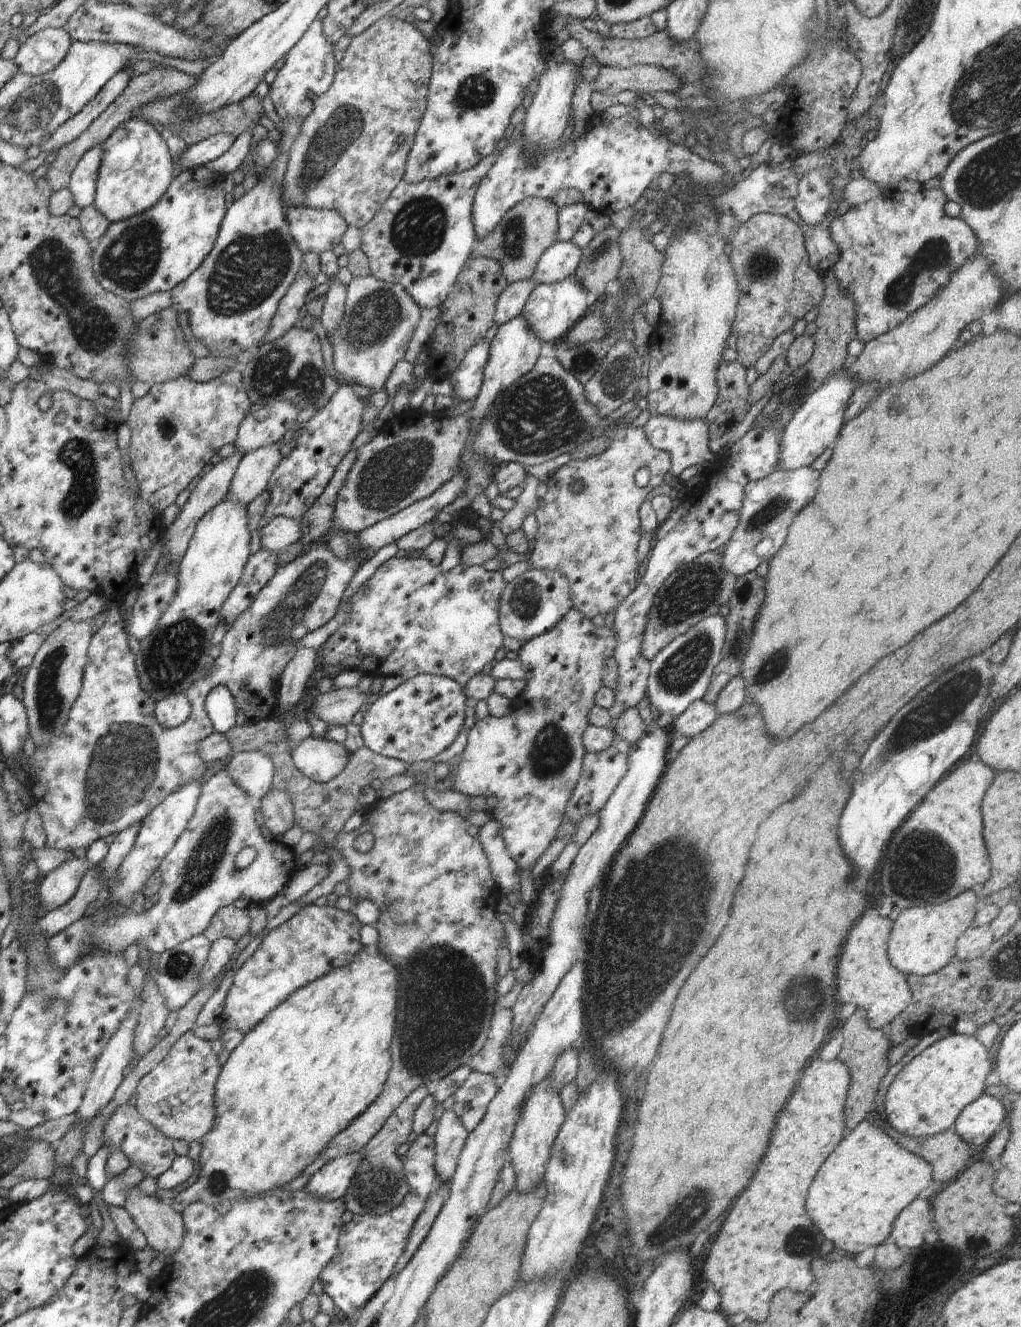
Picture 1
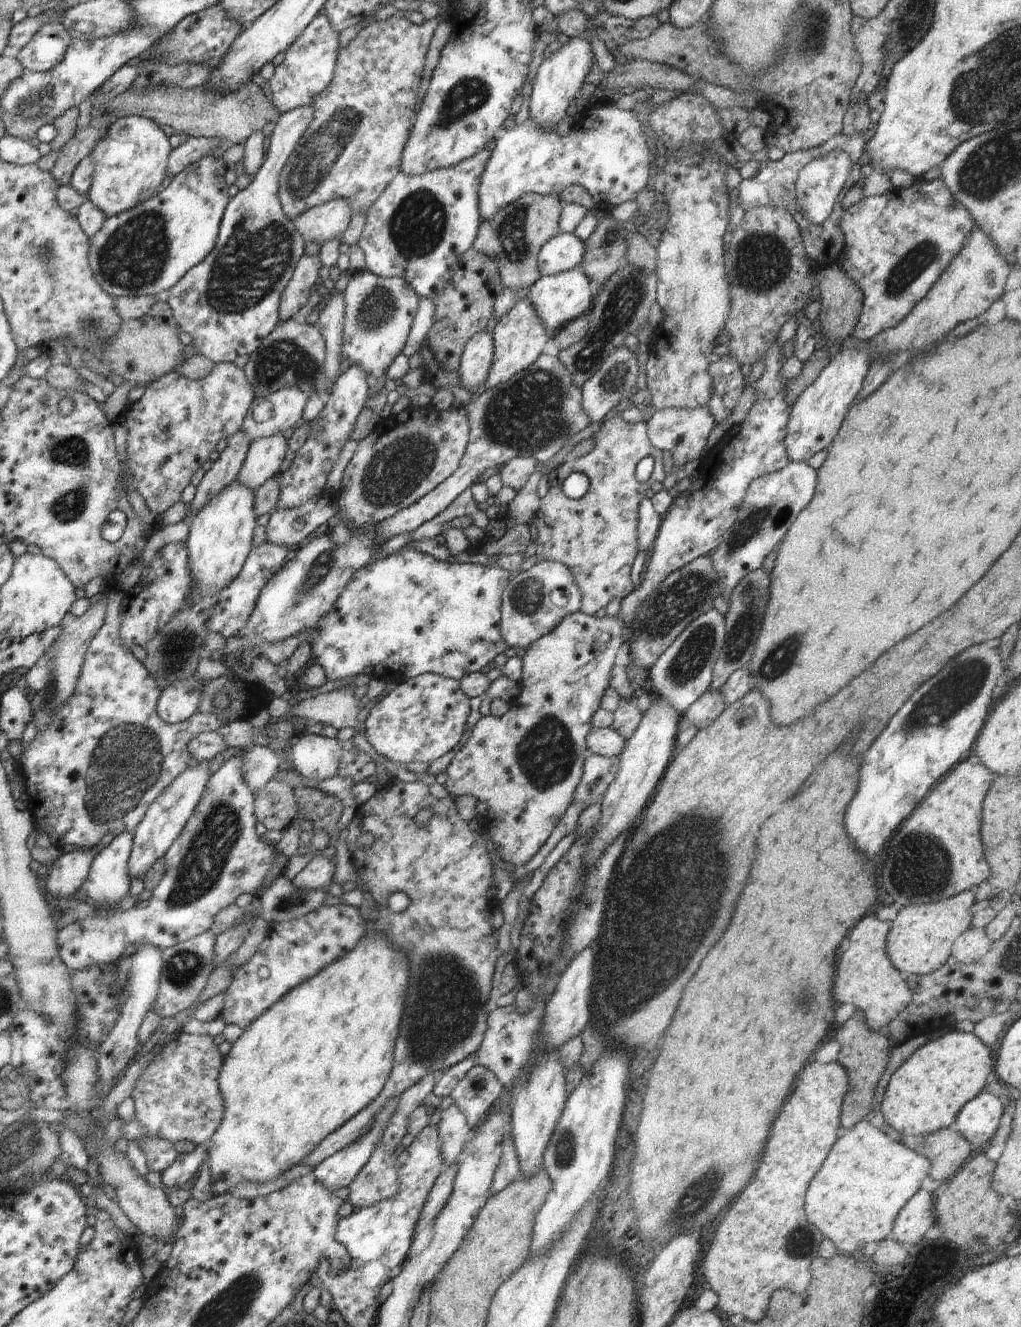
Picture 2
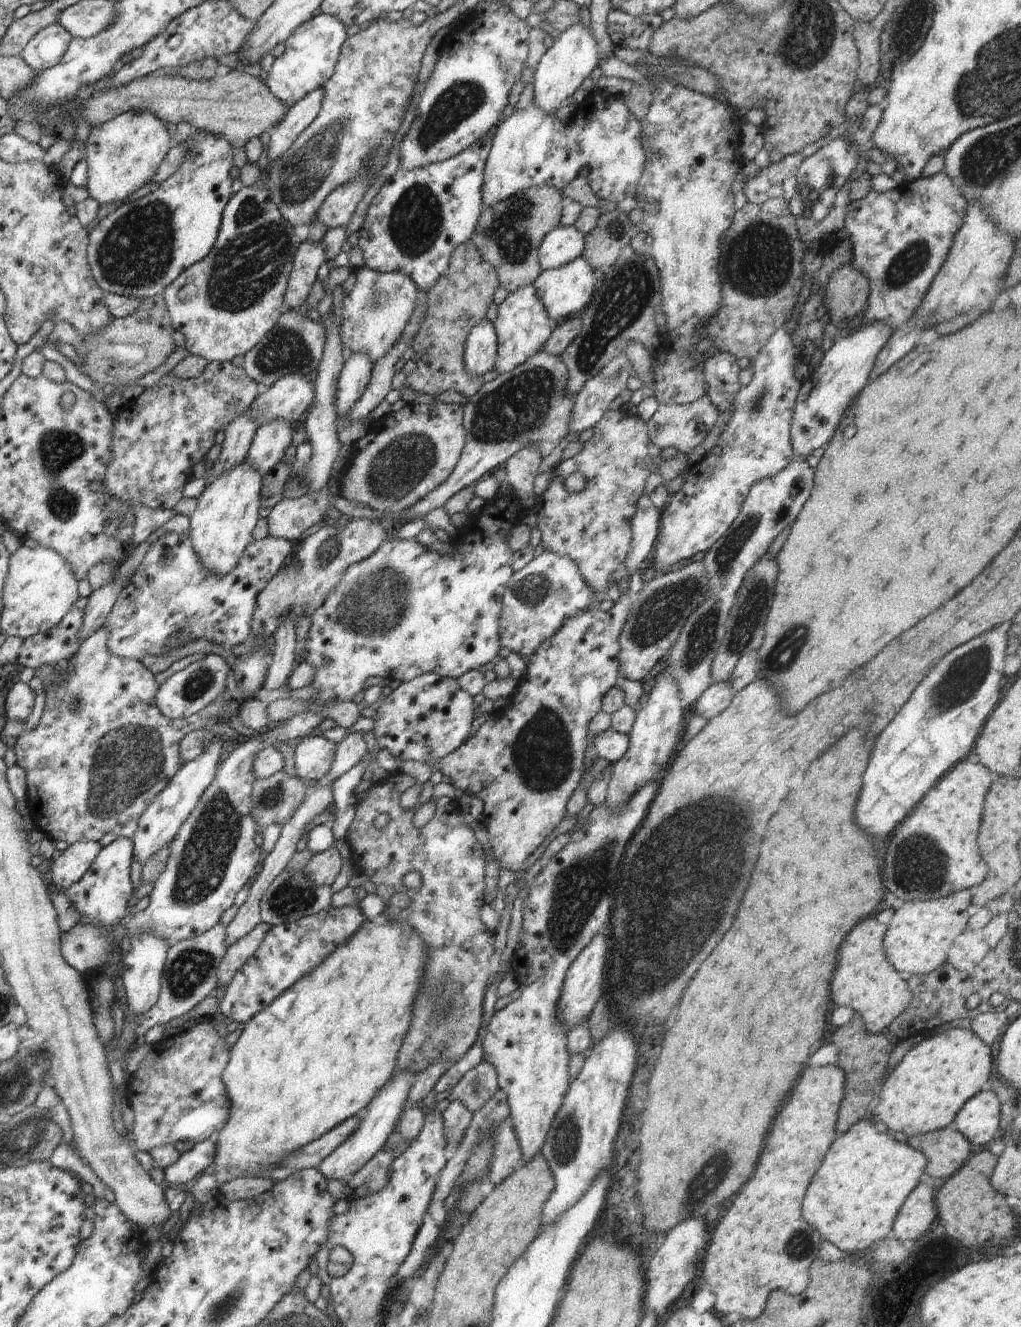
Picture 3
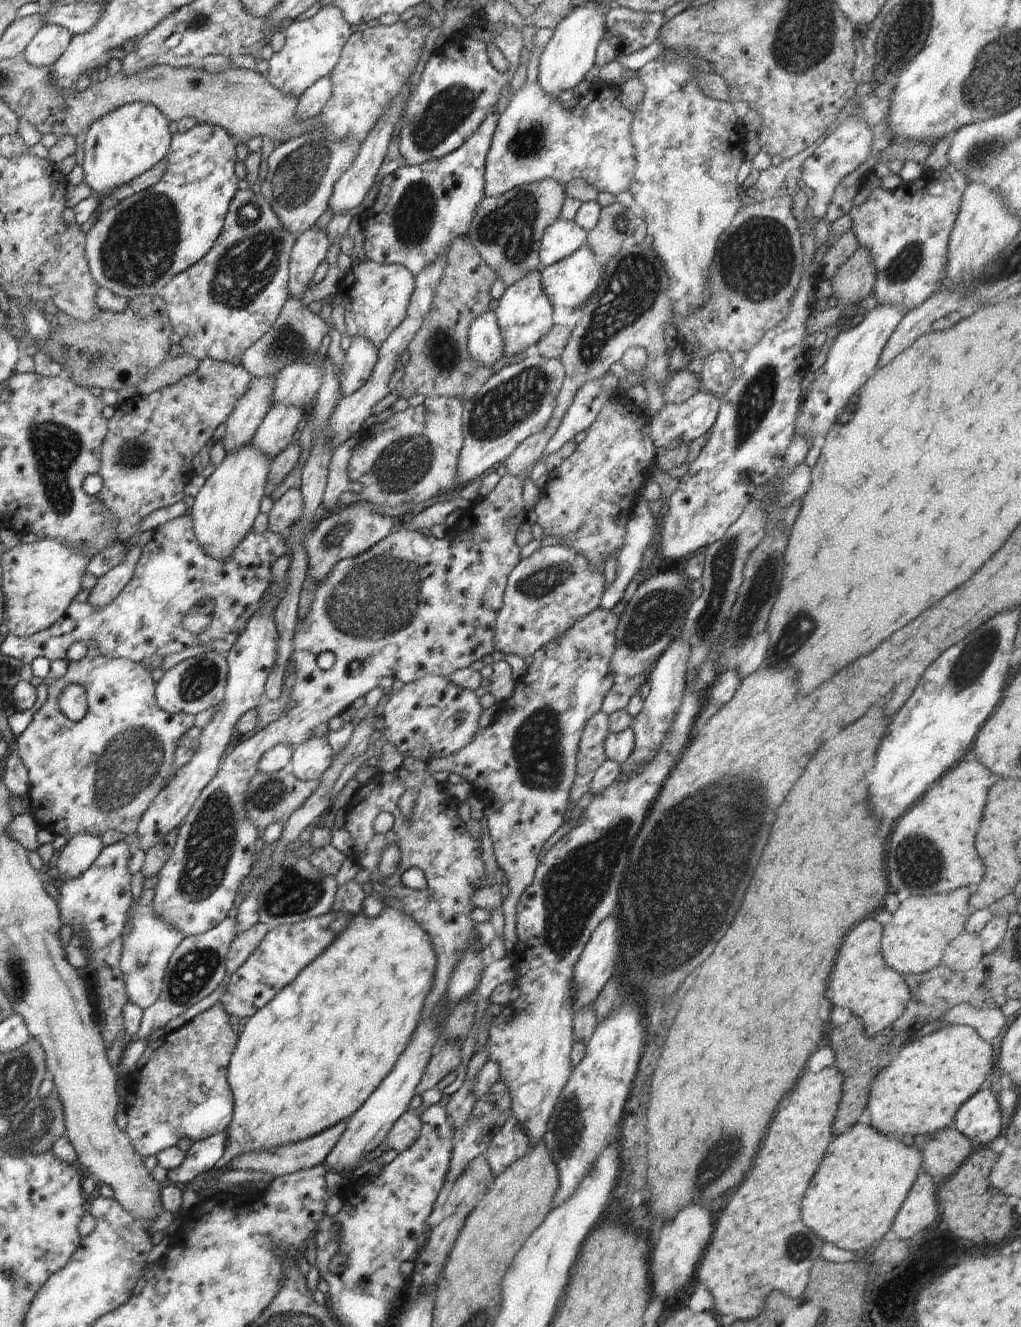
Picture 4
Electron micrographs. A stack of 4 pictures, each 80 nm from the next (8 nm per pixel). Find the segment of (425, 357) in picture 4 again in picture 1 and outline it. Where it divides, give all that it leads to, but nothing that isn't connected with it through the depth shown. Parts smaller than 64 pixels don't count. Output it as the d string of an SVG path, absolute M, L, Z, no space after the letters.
M476 257L465 262L446 300L439 306L438 323L426 342L430 349L428 367L432 378L449 378L467 350L484 340L488 328L494 324L495 304L508 284L497 260Z

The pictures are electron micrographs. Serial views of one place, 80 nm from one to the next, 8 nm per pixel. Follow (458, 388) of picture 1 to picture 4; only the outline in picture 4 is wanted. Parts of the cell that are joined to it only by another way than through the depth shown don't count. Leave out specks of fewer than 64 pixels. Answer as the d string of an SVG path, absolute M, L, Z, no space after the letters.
M486 310L478 318L473 318L467 348L472 361L482 366L493 366L504 357L504 336L495 312Z

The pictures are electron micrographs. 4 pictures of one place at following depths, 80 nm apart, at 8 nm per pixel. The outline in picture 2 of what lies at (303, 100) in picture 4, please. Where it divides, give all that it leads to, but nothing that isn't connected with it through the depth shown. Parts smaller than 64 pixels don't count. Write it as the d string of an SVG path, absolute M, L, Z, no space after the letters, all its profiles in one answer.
M311 104L282 113L272 132L266 160L251 183L228 201L212 252L200 264L188 270L164 295L179 328L192 336L191 342L198 354L215 363L233 363L242 354L252 354L279 324L283 290L292 278L298 261L305 255L305 242L293 221L284 214L278 198L280 173L313 119L312 115Z

